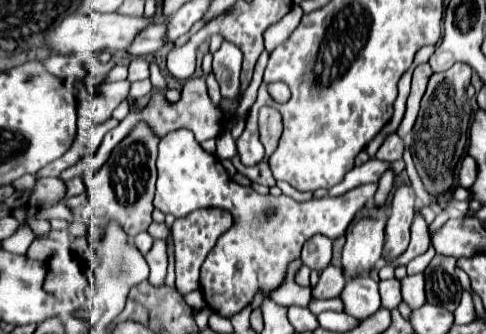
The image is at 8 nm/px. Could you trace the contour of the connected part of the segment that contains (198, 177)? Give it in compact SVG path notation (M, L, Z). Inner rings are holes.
M175 130L161 138L156 167L159 176L156 181L155 208L161 212L183 218L199 208L225 208L235 216L235 238L239 242L225 244L225 256L215 260L215 268L203 268L199 280L207 306L223 318L231 318L249 306L257 292L261 292L263 298L269 298L269 294L285 282L287 266L299 258L303 244L315 234L327 236L331 240L343 236L347 224L367 202L373 200L377 190L377 184L363 184L337 198L325 196L321 200L313 198L307 202L295 202L283 194L279 198L271 194L263 196L257 194L251 186L241 186L229 178L217 156L205 152L193 138L191 130ZM267 208L275 208L271 218L265 218Z

